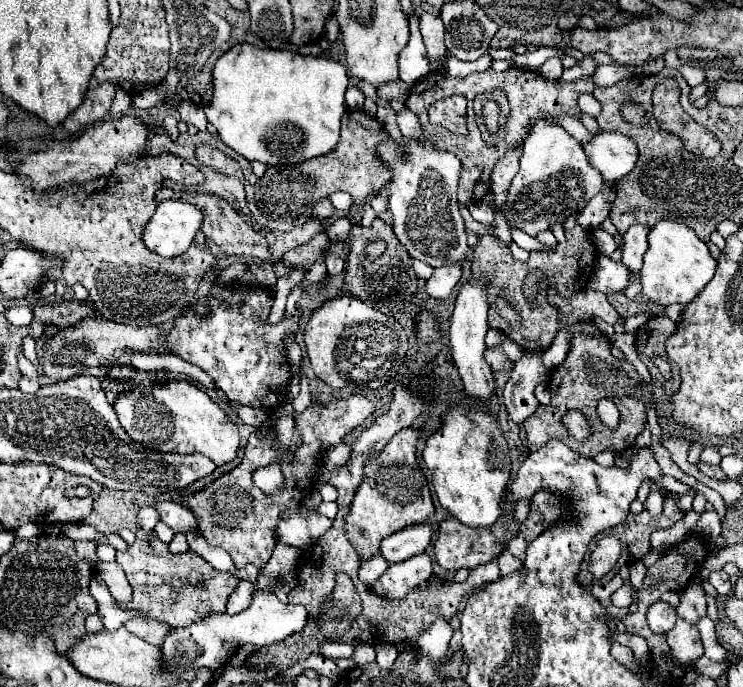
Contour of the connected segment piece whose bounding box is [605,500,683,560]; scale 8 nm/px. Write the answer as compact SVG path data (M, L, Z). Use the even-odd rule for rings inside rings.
M669 500L669 512L663 508L659 516L651 516L649 512L641 512L637 516L629 514L621 528L609 528L605 530L605 534L615 534L617 538L621 538L631 560L639 560L651 550L651 534L659 528L673 526L681 516L683 512L675 506L675 502Z

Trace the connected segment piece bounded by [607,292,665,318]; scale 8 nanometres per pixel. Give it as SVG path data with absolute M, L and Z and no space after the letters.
M623 292L611 294L611 296L607 296L607 300L609 300L609 304L617 310L617 314L619 314L621 318L629 318L646 312L654 317L664 316L664 306L655 303L640 303L629 300Z

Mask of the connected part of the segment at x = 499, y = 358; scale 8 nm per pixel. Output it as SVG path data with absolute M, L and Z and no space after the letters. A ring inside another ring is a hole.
M489 348L485 352L485 362L491 366L491 370L511 370L515 364L505 356L505 352L501 350L495 350L495 348Z

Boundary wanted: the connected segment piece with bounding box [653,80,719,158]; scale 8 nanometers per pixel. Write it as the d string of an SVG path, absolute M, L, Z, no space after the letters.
M663 80L653 90L653 116L665 124L665 132L675 134L685 142L685 148L697 156L713 158L719 154L719 140L711 136L701 124L695 124L679 104L679 84L675 80Z

